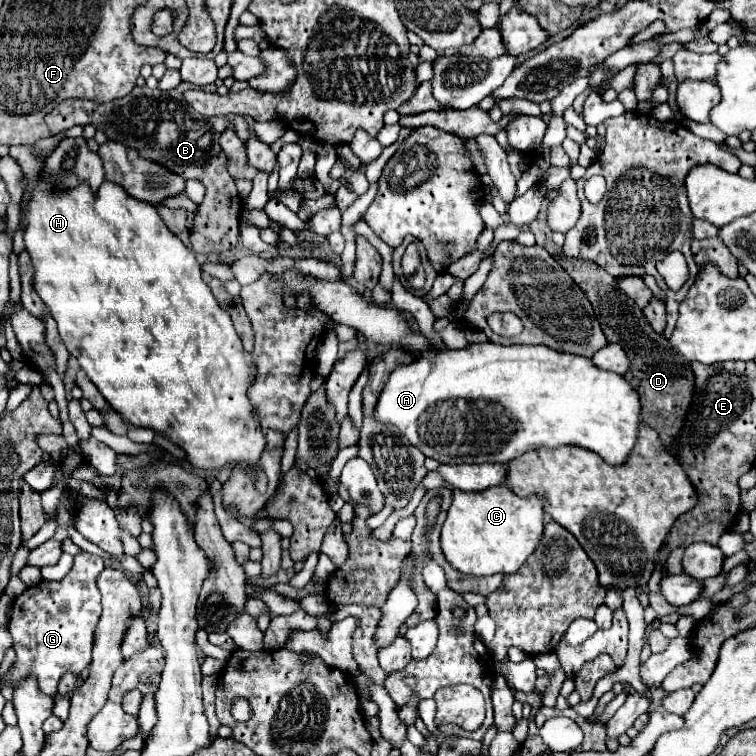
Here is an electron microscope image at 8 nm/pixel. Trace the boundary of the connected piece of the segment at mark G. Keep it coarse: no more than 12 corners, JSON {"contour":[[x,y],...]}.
{"contour":[[81,551],[61,581],[13,599],[13,689],[57,695],[91,663],[105,563]]}

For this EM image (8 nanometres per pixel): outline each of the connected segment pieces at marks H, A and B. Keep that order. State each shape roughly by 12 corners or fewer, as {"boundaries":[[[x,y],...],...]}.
{"boundaries":[[[103,181],[21,199],[33,289],[135,427],[255,467],[255,365],[193,251]],[[487,341],[397,365],[373,417],[461,491],[579,445],[621,465],[635,389]],[[135,87],[97,105],[61,101],[51,133],[93,125],[206,194],[197,255],[237,245],[241,199],[219,135],[183,93]]]}

